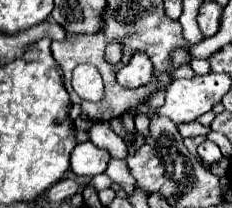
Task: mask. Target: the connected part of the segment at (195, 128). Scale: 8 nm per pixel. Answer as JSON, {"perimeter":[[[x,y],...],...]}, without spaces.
{"perimeter":[[[190,122],[190,124],[180,124],[178,126],[178,130],[180,130],[180,134],[182,136],[206,136],[208,132],[210,132],[210,128],[208,126],[202,126],[200,122]]]}

